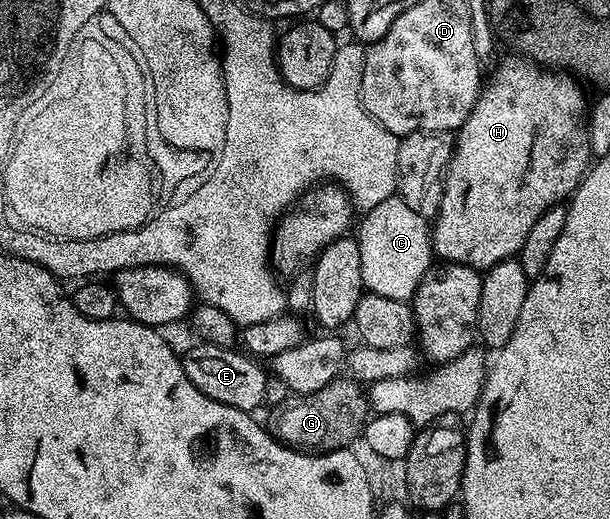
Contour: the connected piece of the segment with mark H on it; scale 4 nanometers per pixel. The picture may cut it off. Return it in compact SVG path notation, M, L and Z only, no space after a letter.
M527 58L514 59L518 60L508 60L497 70L496 77L489 86L487 83L487 86L481 91L480 97L476 99L476 105L470 118L466 118L466 122L455 133L452 161L448 163L448 170L444 177L440 213L434 217L434 223L431 225L432 250L441 261L470 266L477 270L487 270L493 268L498 262L513 259L522 250L522 242L526 242L526 234L530 234L530 226L534 226L534 222L538 222L538 218L542 218L542 214L546 214L546 210L563 205L575 192L576 187L584 181L584 175L588 173L588 169L593 163L594 157L588 141L588 121L586 119L590 104L587 99L584 101L584 92L580 89L581 81L560 70L545 70L539 63Z

